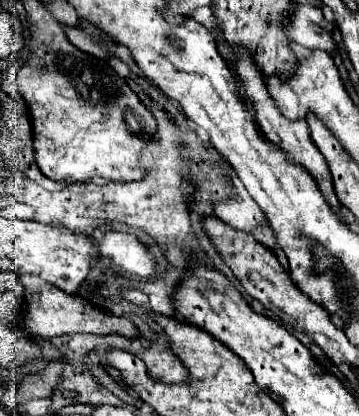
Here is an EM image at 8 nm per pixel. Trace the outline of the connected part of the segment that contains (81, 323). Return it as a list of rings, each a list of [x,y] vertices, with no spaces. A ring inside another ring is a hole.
[[[23,274],[19,276],[19,282],[25,286],[25,302],[27,302],[27,312],[25,312],[25,322],[23,328],[37,338],[55,338],[55,336],[63,336],[63,334],[119,334],[125,338],[137,338],[139,336],[139,328],[129,320],[129,318],[119,318],[113,316],[109,312],[105,312],[103,308],[95,306],[89,298],[83,298],[79,294],[65,294],[63,290],[59,290],[53,284],[43,282],[37,276],[29,276]]]

